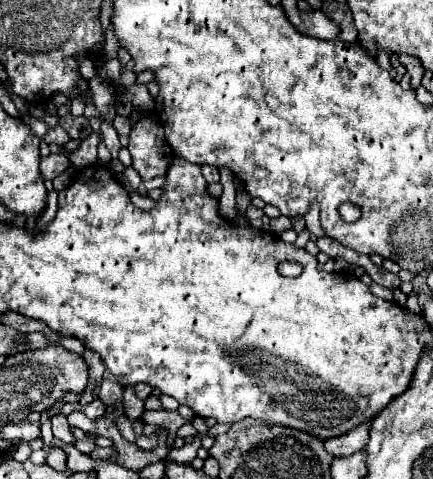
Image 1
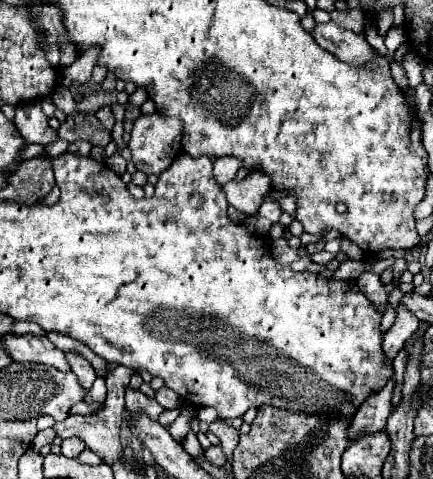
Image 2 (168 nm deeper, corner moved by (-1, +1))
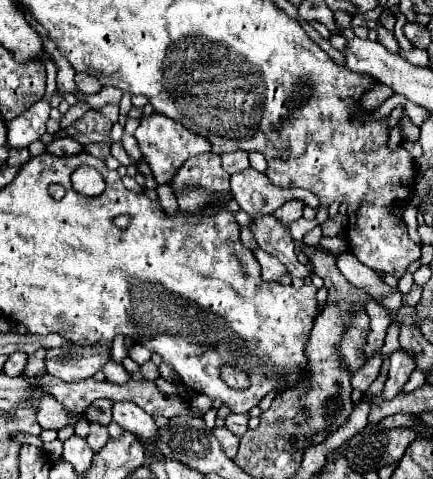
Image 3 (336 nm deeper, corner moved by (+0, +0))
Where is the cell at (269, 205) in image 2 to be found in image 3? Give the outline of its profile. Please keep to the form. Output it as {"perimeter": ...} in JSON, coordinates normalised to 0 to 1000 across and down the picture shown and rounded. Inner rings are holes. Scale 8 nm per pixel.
{"perimeter":[[[667,418],[658,422],[649,434],[640,434],[630,443],[630,451],[654,468],[654,472],[667,472],[672,463],[691,459],[695,455],[695,438],[700,438],[700,422],[695,418]]]}

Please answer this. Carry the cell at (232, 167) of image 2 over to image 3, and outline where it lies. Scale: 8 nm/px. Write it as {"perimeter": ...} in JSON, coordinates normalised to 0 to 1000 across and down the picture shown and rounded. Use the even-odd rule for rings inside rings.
{"perimeter":[[[533,317],[533,322],[515,322],[510,326],[510,342],[515,342],[515,355],[529,359],[529,363],[543,363],[543,359],[557,359],[566,351],[575,351],[575,334],[570,334],[570,317]]]}

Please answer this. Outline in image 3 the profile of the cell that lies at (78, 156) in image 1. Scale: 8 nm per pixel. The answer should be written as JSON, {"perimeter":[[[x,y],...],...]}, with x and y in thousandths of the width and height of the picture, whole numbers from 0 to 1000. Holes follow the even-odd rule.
{"perimeter":[[[127,288],[109,305],[109,317],[132,322],[132,326],[159,326],[159,322],[187,322],[187,317],[196,317],[196,309],[164,288]]]}

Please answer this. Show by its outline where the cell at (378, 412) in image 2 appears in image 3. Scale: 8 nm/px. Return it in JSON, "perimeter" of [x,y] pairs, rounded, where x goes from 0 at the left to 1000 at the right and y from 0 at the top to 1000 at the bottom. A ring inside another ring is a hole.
{"perimeter":[[[912,731],[903,739],[903,764],[898,764],[898,789],[885,806],[880,831],[908,835],[935,806],[935,797],[945,793],[949,777],[958,772],[958,752],[949,752],[949,739],[940,731]]]}

